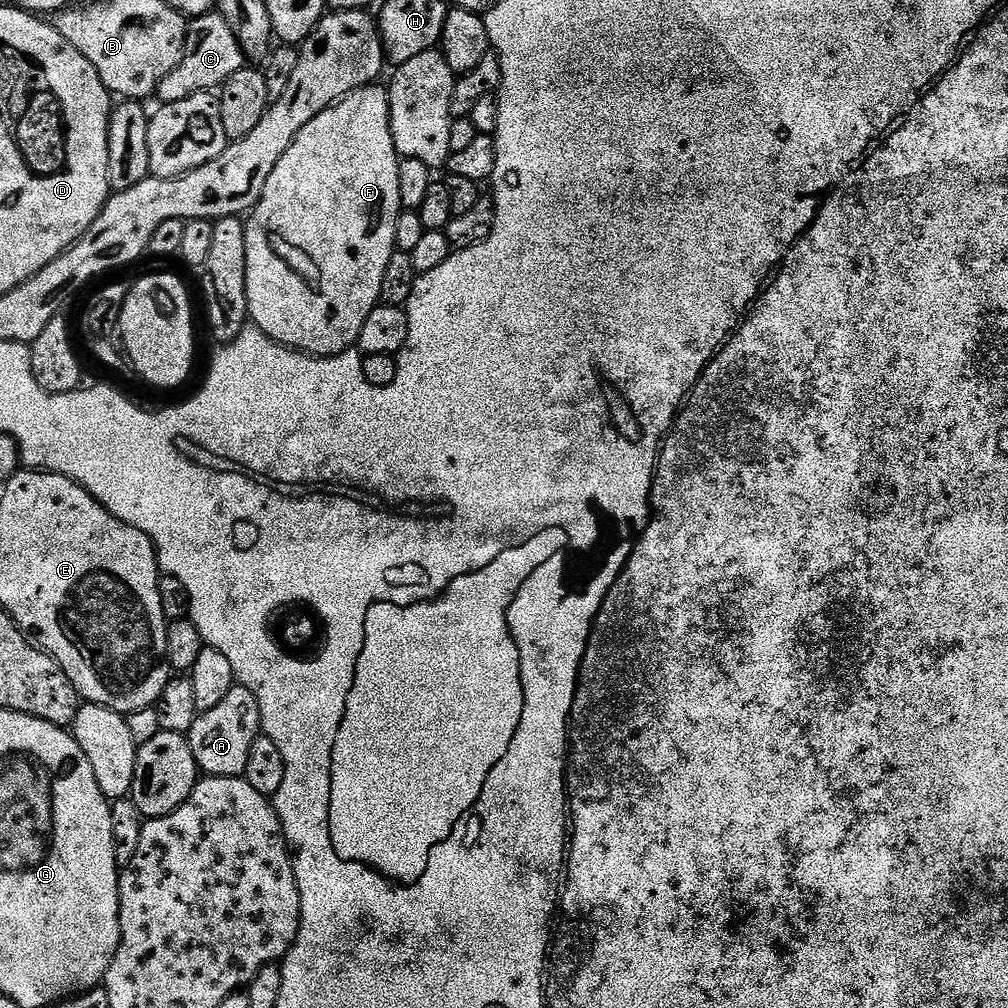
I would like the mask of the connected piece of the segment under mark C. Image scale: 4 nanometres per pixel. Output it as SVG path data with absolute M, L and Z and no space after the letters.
M216 10L197 16L188 25L188 41L182 62L160 83L159 99L162 98L164 104L173 104L196 92L219 89L245 64L244 51L240 48L238 38L234 38L234 30L230 30L230 22L226 22L226 18Z

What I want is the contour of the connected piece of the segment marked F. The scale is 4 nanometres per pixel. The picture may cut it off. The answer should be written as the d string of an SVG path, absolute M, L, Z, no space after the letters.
M369 86L351 92L345 100L339 100L333 108L325 110L298 133L286 154L282 154L278 166L274 166L274 174L270 174L270 182L266 182L262 198L246 220L246 298L248 315L255 327L261 328L272 340L309 356L340 356L359 345L366 318L370 318L372 311L381 303L382 278L386 278L386 266L390 266L390 258L398 250L396 223L402 211L398 194L400 161L390 130L388 90L384 86Z

